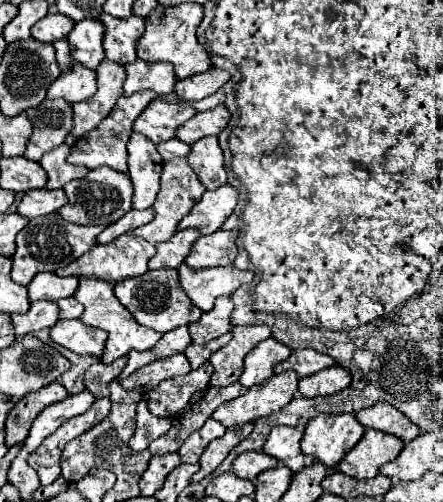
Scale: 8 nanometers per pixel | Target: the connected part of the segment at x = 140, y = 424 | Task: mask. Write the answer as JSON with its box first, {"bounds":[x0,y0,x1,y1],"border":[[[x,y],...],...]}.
{"bounds":[127,401,171,451],"border":[[[139,401],[139,405],[137,405],[137,427],[135,427],[135,433],[127,445],[133,451],[143,451],[149,447],[151,441],[165,435],[169,431],[169,427],[171,427],[171,419],[153,417],[149,413],[145,401]]]}

